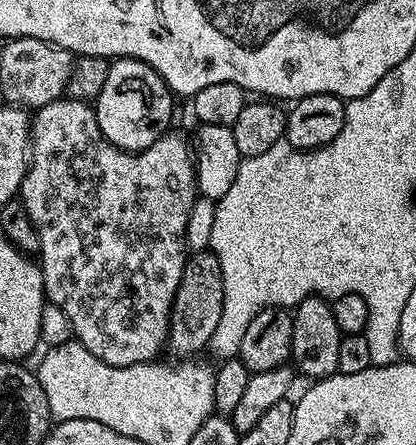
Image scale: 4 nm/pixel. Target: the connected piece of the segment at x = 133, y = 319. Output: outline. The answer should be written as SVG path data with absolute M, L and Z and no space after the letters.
M66 95L60 101L52 101L32 114L29 127L29 166L25 168L25 178L21 183L19 199L39 235L39 264L45 295L50 306L58 305L63 316L69 320L73 328L72 336L80 341L95 359L103 359L103 363L111 363L115 367L127 367L135 363L153 361L160 349L166 348L169 340L169 319L173 310L173 300L179 287L180 276L187 260L185 232L187 231L188 216L191 215L192 205L198 199L197 180L193 170L193 149L174 131L166 132L151 147L142 149L140 153L131 153L127 149L115 147L99 131L97 114L94 106L88 100L73 100Z

